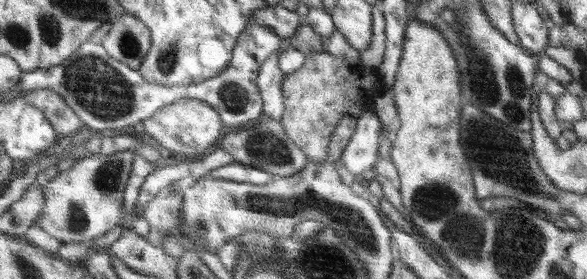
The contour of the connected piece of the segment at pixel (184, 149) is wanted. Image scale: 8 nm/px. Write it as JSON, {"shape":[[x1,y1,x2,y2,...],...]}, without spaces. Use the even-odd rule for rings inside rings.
{"shape":[[178,99,176,103,162,107,156,114,146,118,140,125,144,125,146,133,150,133,152,142,166,147,169,151,180,157,188,159,202,159,208,154,208,149,215,145,214,141,220,137,222,122,218,111,208,103,198,99]]}

